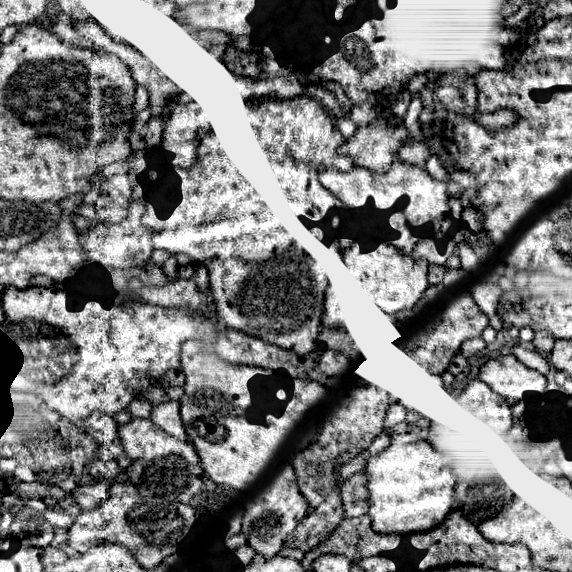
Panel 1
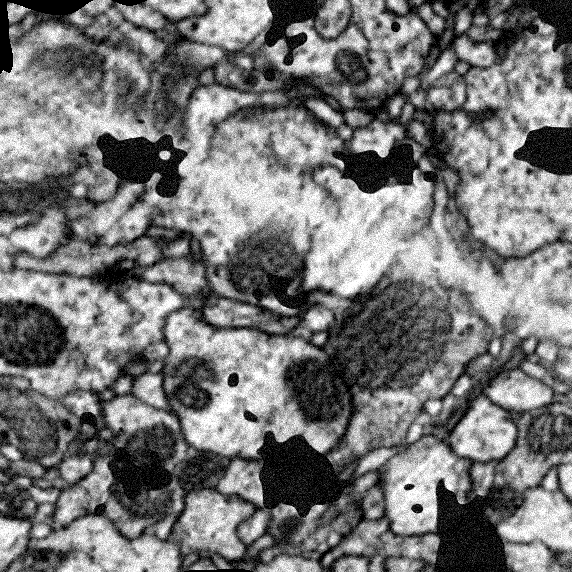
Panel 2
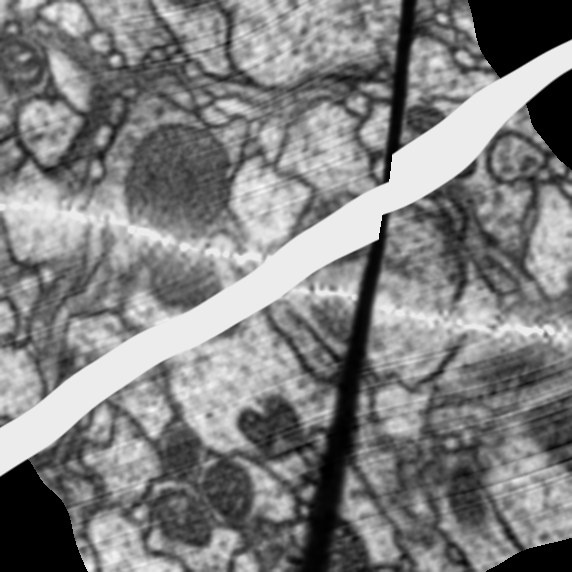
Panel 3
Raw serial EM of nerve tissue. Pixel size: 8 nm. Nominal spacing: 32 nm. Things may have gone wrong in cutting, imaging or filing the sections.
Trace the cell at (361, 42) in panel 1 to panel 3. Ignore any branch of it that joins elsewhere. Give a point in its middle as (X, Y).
(428, 91)

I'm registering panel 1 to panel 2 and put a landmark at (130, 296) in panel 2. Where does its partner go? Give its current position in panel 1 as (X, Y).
(141, 318)

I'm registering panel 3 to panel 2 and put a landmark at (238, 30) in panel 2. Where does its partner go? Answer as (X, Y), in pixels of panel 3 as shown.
(542, 256)

